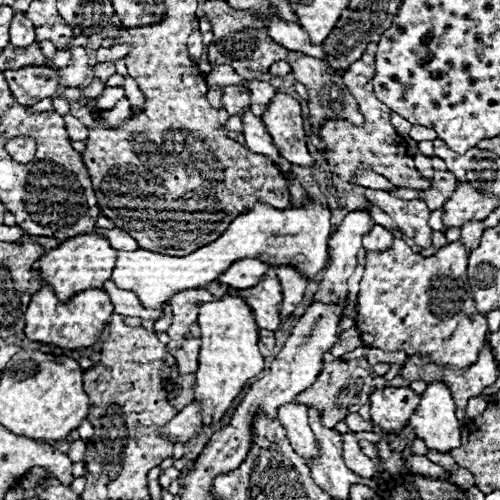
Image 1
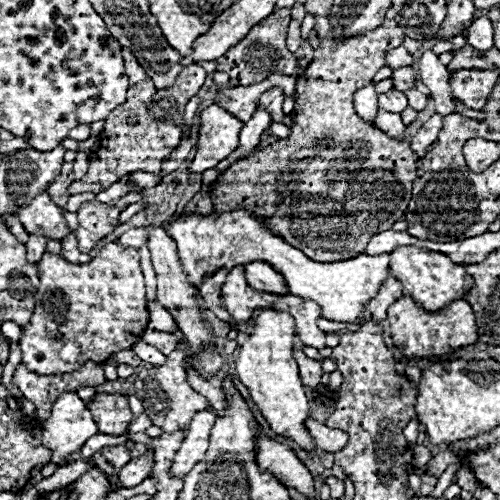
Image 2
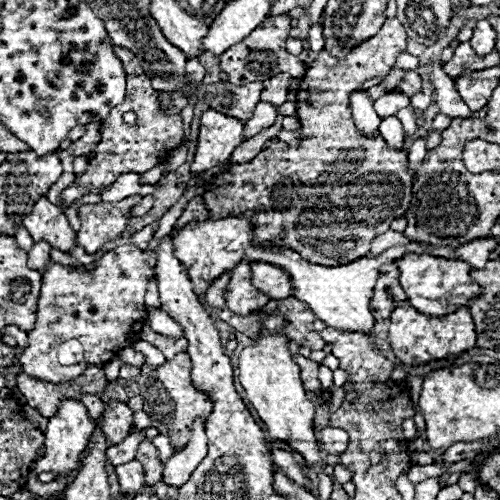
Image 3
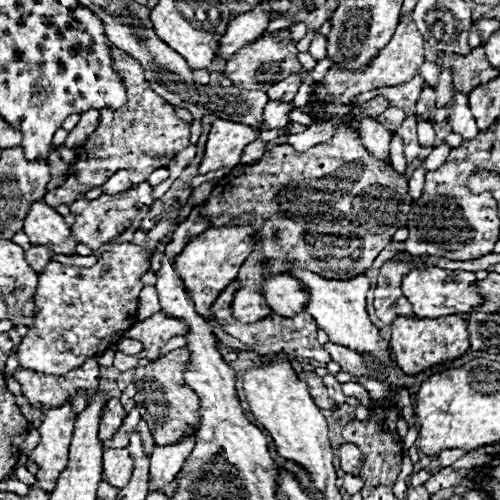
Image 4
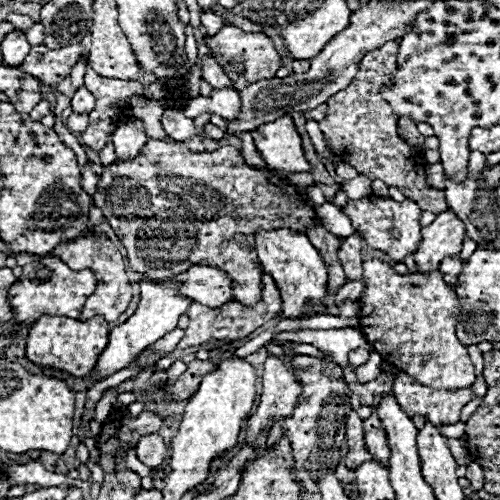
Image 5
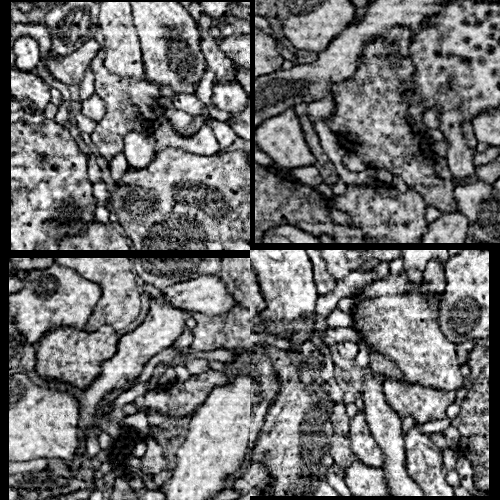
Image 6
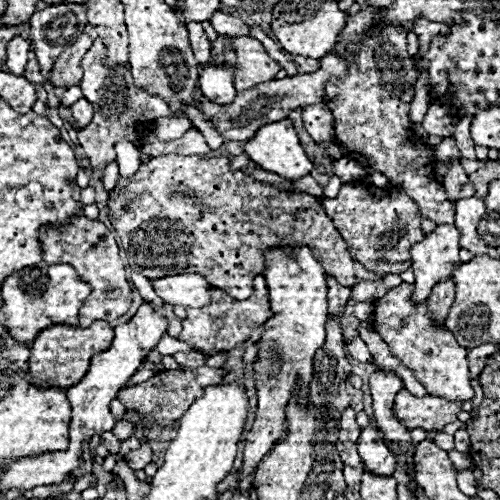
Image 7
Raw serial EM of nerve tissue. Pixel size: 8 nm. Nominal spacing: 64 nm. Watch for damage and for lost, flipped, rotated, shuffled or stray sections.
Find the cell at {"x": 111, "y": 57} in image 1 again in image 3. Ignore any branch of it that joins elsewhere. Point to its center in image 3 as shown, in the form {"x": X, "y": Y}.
{"x": 405, "y": 61}

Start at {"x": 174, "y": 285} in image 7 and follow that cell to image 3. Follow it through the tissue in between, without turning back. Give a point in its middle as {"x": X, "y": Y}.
{"x": 277, "y": 285}

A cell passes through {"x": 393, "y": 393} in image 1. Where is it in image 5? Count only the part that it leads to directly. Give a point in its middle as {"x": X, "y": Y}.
{"x": 376, "y": 437}

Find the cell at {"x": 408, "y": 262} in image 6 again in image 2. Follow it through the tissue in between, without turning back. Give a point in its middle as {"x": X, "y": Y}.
{"x": 41, "y": 216}

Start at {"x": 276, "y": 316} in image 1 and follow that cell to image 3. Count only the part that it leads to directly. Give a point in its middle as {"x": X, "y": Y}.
{"x": 241, "y": 298}

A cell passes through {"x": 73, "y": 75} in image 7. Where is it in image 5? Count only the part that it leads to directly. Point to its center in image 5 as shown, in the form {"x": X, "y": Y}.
{"x": 51, "y": 67}

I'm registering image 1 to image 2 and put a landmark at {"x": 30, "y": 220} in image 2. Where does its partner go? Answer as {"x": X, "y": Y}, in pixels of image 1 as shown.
{"x": 474, "y": 218}

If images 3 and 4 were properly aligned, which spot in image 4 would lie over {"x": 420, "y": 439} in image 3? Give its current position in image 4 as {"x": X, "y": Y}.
{"x": 414, "y": 444}

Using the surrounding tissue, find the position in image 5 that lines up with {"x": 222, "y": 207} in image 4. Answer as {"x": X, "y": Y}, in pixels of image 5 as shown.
{"x": 285, "y": 206}

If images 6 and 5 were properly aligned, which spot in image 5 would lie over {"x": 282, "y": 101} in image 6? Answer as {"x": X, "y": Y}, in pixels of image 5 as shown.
{"x": 277, "y": 108}

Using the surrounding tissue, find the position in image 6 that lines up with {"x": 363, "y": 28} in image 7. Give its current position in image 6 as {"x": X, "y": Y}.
{"x": 368, "y": 21}

